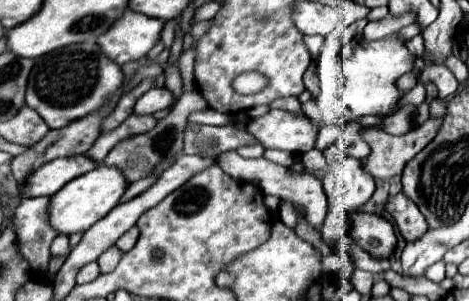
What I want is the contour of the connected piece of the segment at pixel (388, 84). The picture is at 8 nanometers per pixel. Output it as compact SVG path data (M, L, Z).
M389 35L379 41L365 41L365 39L353 39L345 45L343 57L343 89L341 89L341 101L347 109L349 119L357 119L363 115L377 115L385 117L391 115L391 111L397 107L397 101L403 97L403 93L395 87L397 77L413 69L411 53L405 49L403 41L395 35Z

